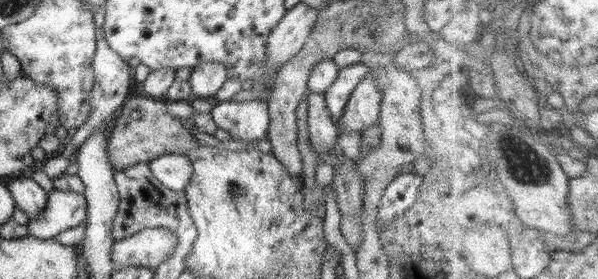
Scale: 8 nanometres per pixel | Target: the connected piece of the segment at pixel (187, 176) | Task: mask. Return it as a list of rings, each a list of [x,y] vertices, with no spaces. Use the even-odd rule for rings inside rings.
[[[162,154],[148,164],[155,178],[176,192],[183,192],[193,175],[193,164],[184,154]]]

